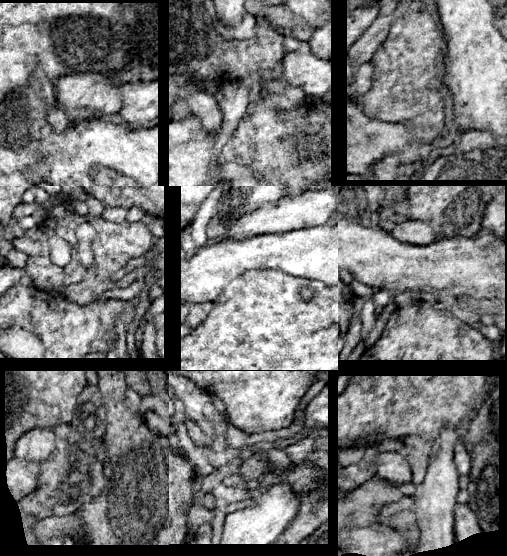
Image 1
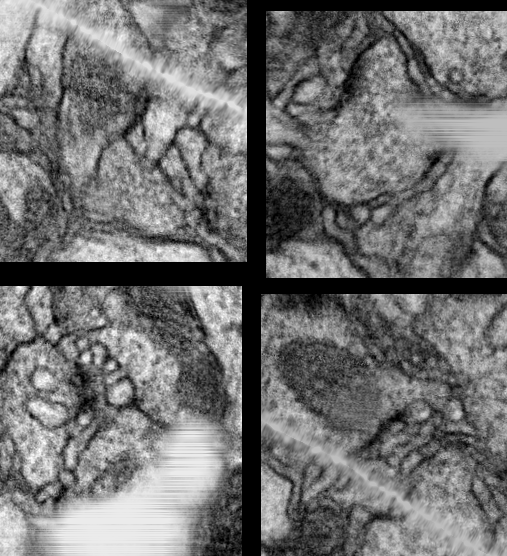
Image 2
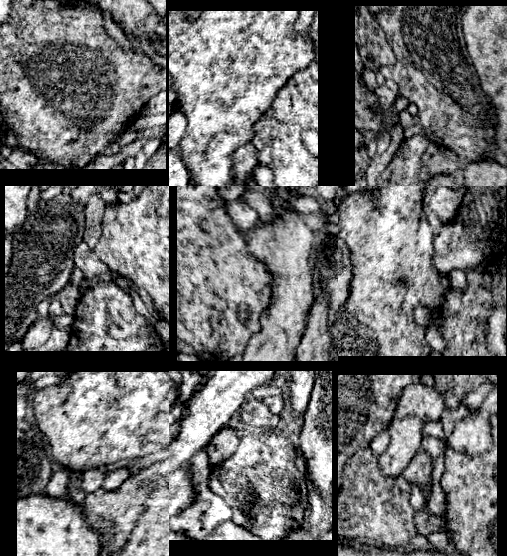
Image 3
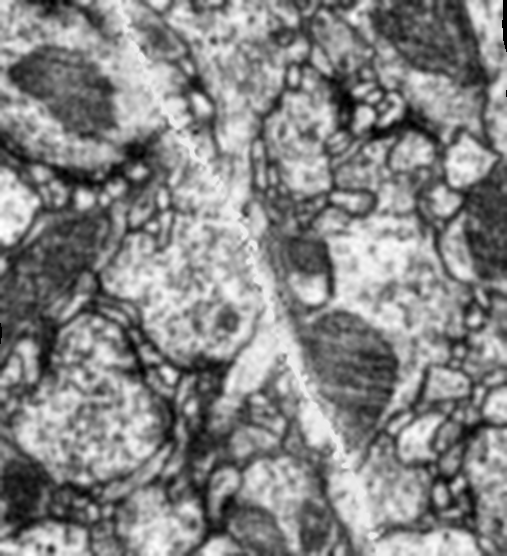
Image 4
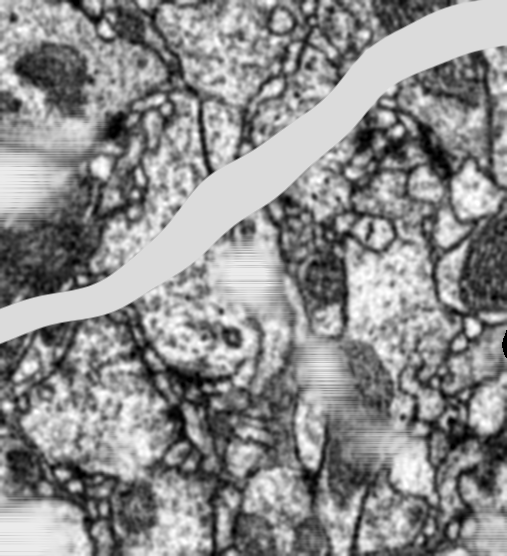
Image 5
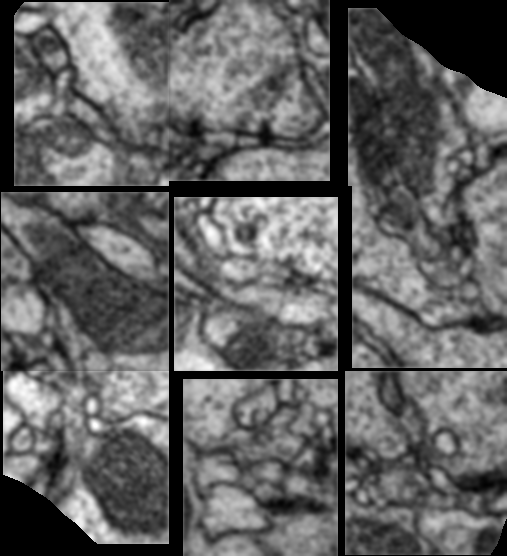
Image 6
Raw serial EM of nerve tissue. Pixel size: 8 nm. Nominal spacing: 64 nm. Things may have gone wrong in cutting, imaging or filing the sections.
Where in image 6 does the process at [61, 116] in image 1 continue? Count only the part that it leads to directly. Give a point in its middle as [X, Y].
[270, 471]

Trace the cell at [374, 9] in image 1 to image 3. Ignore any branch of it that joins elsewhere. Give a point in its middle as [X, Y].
[434, 448]

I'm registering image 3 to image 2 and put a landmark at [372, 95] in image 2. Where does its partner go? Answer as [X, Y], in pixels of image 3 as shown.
[104, 340]

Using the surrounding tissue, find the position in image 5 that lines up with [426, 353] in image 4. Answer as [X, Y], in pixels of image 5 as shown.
[415, 371]

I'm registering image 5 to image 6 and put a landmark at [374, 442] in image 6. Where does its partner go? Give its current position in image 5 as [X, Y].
[319, 74]

